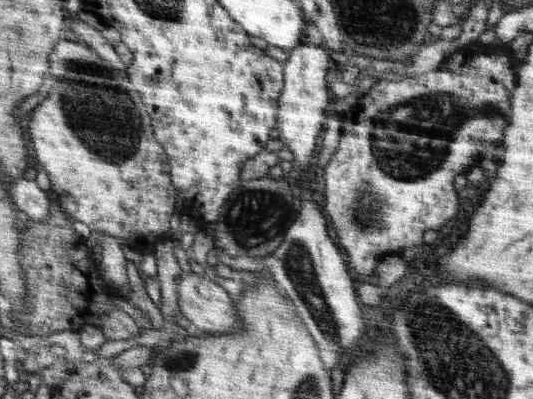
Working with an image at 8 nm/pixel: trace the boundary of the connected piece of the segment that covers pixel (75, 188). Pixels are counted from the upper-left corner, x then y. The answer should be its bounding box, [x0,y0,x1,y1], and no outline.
[29,39,175,244]

